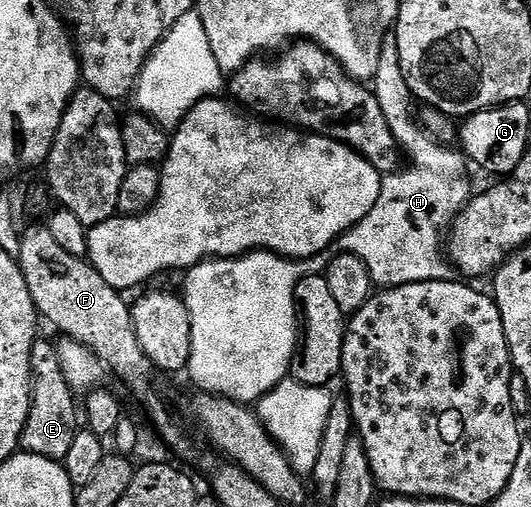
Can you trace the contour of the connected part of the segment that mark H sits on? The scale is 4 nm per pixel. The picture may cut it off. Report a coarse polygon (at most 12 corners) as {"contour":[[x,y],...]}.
{"contour":[[383,39],[371,90],[409,158],[346,235],[381,289],[453,279],[471,198],[460,150],[421,126]]}

